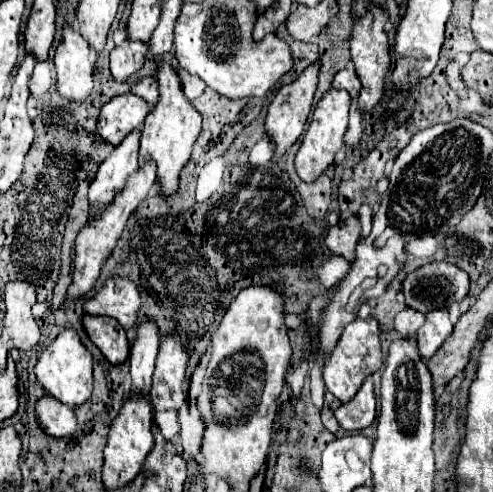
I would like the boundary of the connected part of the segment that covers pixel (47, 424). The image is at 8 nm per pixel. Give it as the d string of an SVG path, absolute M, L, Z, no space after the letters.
M43 394L37 400L35 414L37 414L41 430L49 436L61 438L61 436L69 436L77 430L77 420L75 420L73 410L69 406L65 406L63 402L57 402L49 394Z

